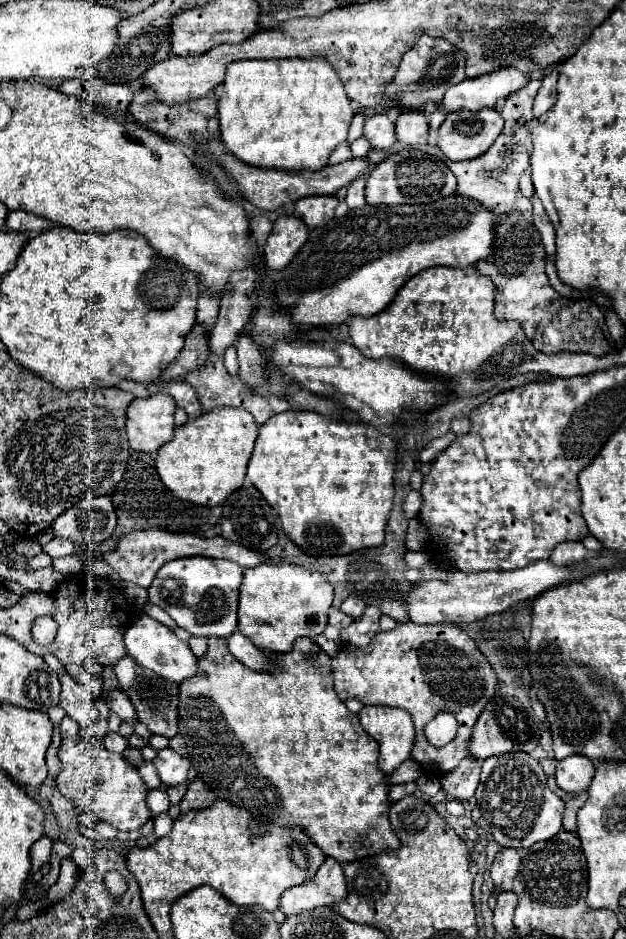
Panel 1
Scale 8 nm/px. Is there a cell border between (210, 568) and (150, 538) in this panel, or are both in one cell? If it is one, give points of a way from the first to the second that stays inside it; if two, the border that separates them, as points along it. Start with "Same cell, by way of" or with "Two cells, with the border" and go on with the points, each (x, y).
Two cells, with the border (148, 589), (152, 585), (157, 571), (165, 563), (182, 558), (195, 557)

